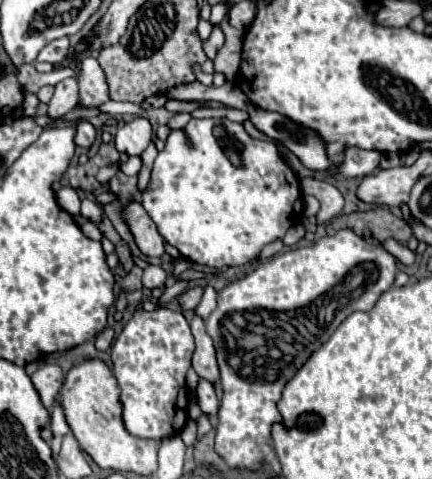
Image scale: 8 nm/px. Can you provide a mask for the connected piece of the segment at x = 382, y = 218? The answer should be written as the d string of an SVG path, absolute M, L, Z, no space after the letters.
M373 208L367 212L353 212L349 216L337 216L327 224L327 234L335 234L341 228L353 228L359 236L373 236L379 242L387 238L395 238L407 244L411 236L411 228L397 216L393 216L385 208Z

